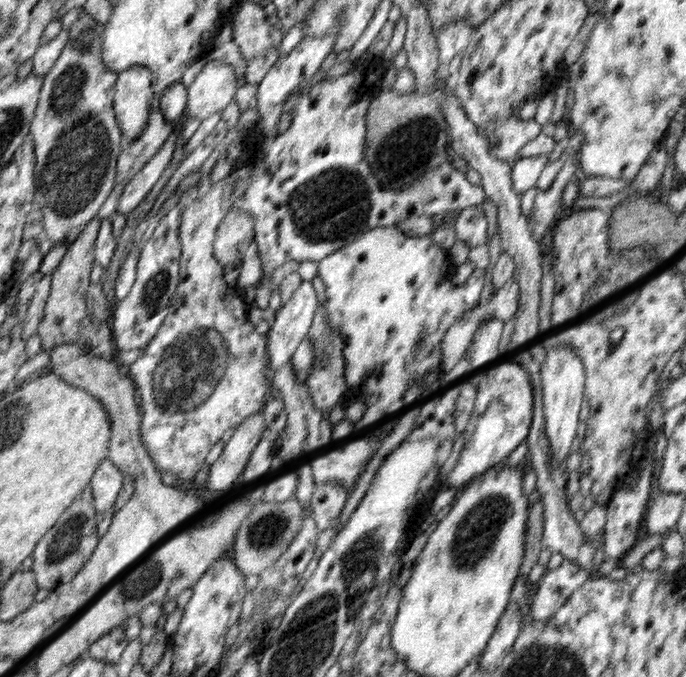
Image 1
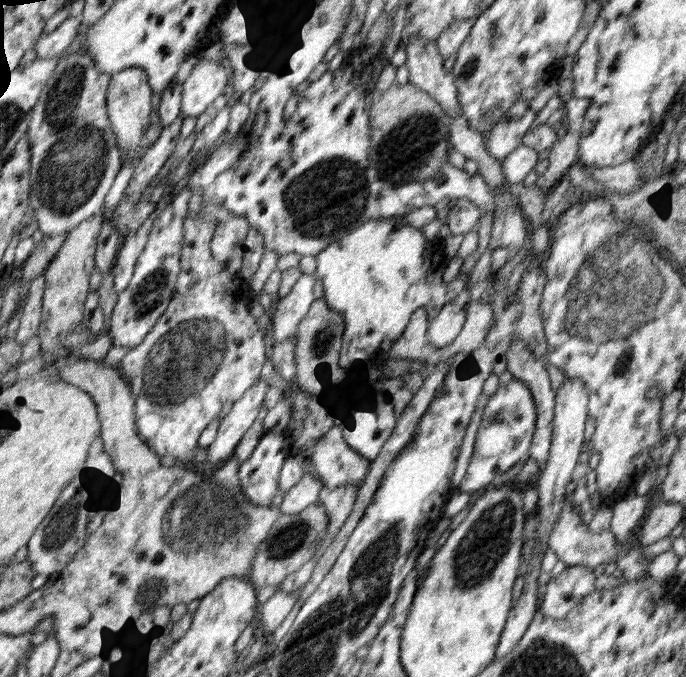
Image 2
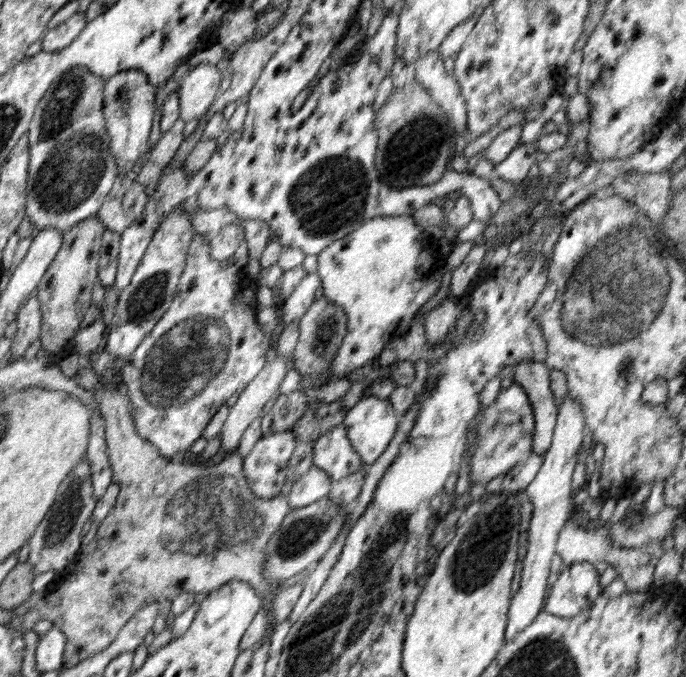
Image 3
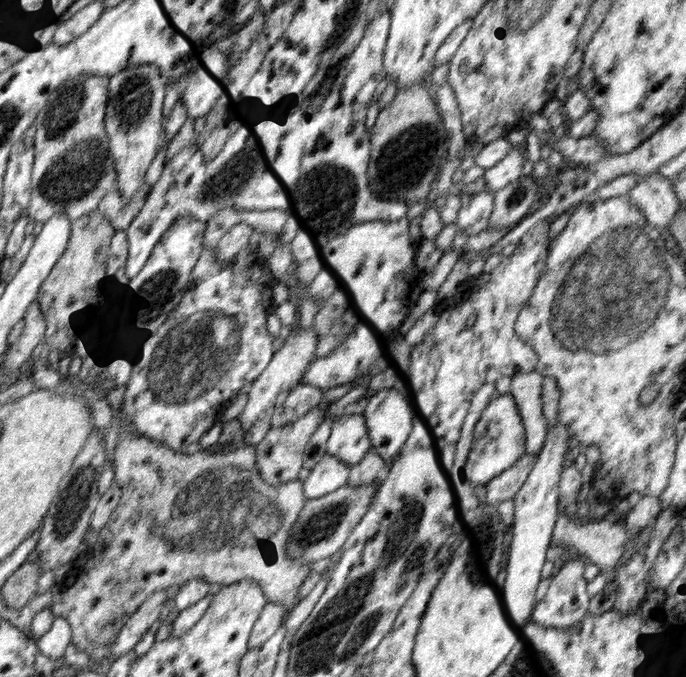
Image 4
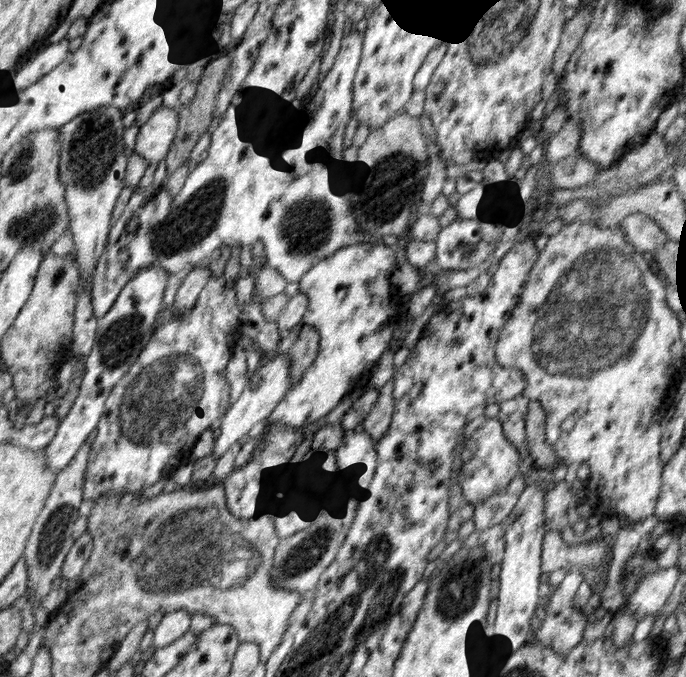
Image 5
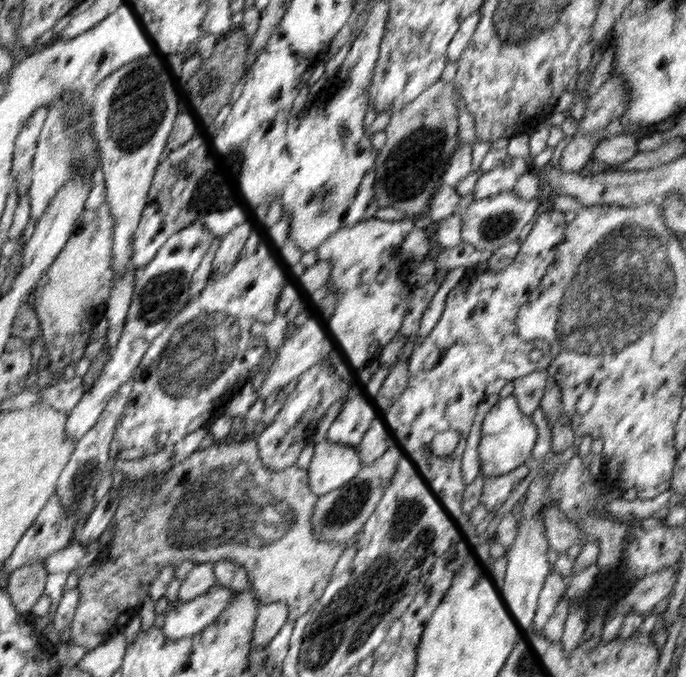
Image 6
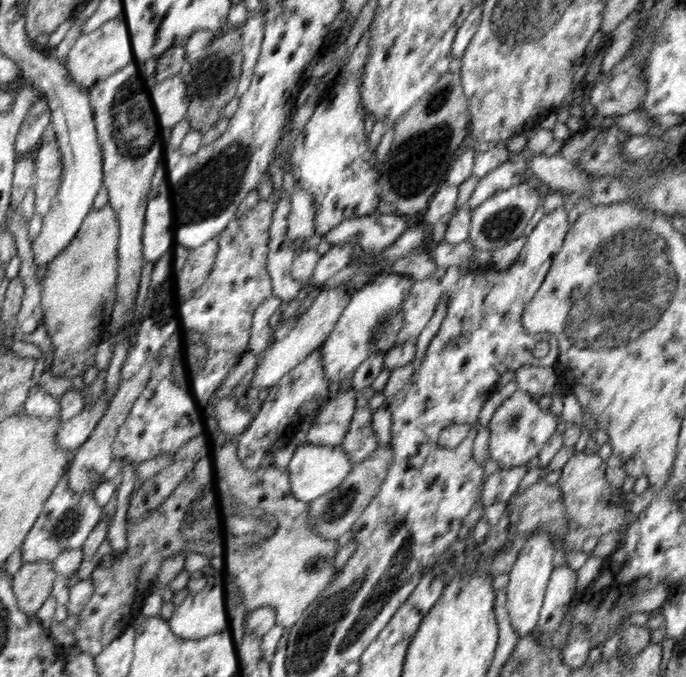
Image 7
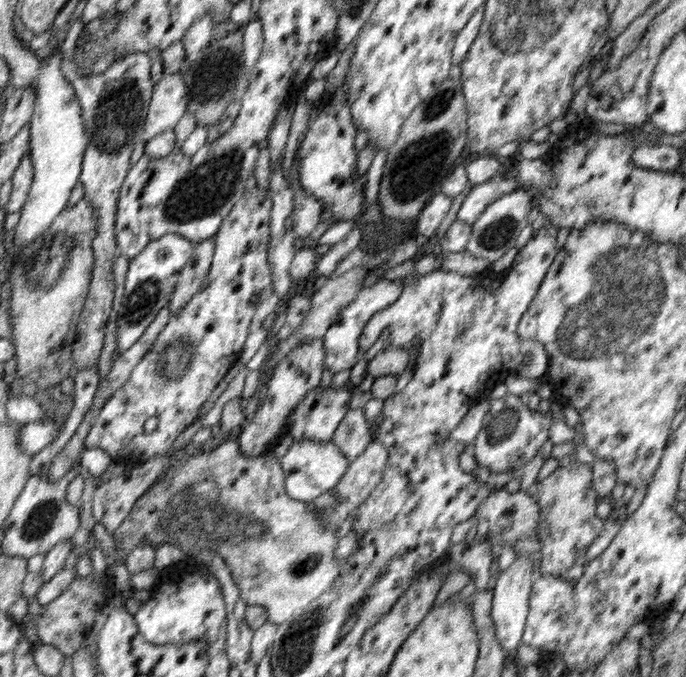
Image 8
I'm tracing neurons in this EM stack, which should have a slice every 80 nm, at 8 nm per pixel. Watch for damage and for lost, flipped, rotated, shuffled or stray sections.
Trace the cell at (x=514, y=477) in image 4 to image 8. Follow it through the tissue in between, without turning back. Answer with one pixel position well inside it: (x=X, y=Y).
(x=468, y=341)

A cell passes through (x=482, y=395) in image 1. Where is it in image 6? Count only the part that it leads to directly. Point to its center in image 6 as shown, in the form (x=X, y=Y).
(x=508, y=436)

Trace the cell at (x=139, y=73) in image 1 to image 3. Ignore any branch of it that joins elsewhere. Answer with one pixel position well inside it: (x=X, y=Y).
(x=129, y=98)

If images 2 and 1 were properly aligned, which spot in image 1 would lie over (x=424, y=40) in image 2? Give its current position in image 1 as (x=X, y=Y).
(x=428, y=46)

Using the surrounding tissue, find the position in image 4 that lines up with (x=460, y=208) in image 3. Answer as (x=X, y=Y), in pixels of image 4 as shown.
(x=450, y=214)

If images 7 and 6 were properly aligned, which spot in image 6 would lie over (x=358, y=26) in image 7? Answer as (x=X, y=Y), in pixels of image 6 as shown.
(x=356, y=30)

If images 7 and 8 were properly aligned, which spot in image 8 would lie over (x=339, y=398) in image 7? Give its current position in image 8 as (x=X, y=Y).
(x=330, y=401)

